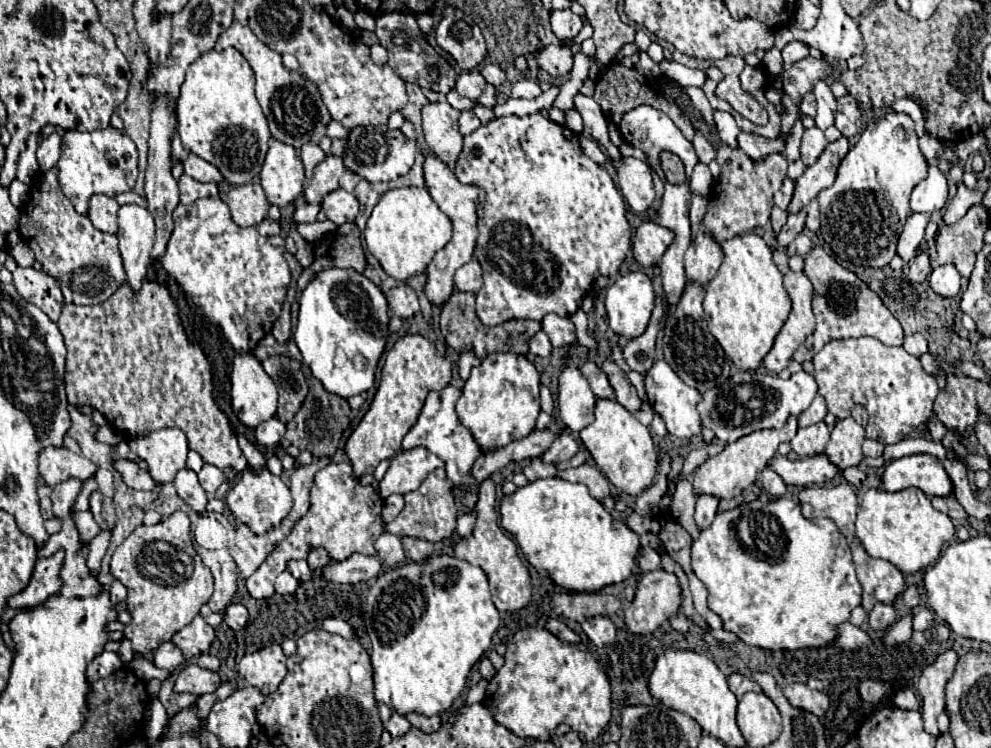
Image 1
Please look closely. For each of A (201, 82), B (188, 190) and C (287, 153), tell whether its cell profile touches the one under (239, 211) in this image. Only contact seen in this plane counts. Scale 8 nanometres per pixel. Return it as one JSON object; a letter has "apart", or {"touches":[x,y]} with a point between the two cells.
{"A":{"touches":[242,184]},"B":"apart","C":{"touches":[264,192]}}

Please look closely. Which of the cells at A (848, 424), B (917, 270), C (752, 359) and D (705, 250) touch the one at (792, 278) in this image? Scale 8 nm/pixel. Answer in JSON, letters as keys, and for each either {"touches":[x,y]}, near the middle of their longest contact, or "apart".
{"A":"apart","B":"apart","C":{"touches":[782,324]},"D":"apart"}

